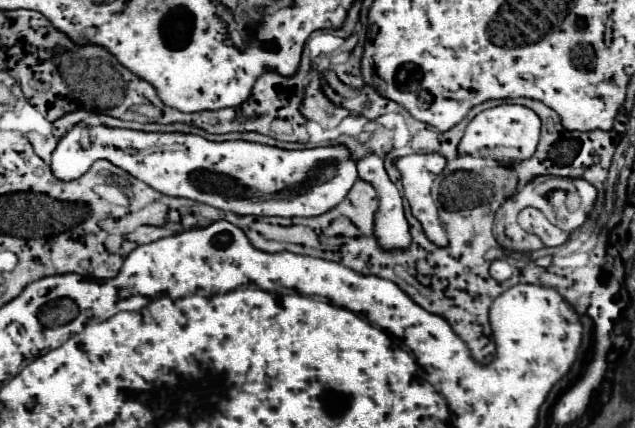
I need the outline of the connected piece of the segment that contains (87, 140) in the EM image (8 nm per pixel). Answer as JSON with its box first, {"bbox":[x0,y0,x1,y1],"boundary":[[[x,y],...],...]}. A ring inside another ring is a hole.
{"bbox":[52,123,358,217],"boundary":[[[84,123],[76,125],[66,133],[66,137],[58,143],[52,153],[52,173],[60,181],[74,181],[82,177],[90,165],[98,159],[108,159],[110,163],[122,167],[132,177],[144,181],[152,189],[170,195],[170,197],[188,197],[198,203],[212,205],[222,211],[232,211],[238,215],[254,215],[254,217],[316,217],[332,207],[336,207],[350,187],[354,185],[354,177],[358,177],[356,161],[346,145],[328,145],[328,147],[314,147],[314,149],[300,149],[288,151],[272,145],[250,143],[250,141],[208,141],[200,135],[192,133],[144,133],[144,131],[130,131],[130,129],[108,129],[108,127],[94,127],[88,129]],[[304,185],[302,191],[298,187]]]}

